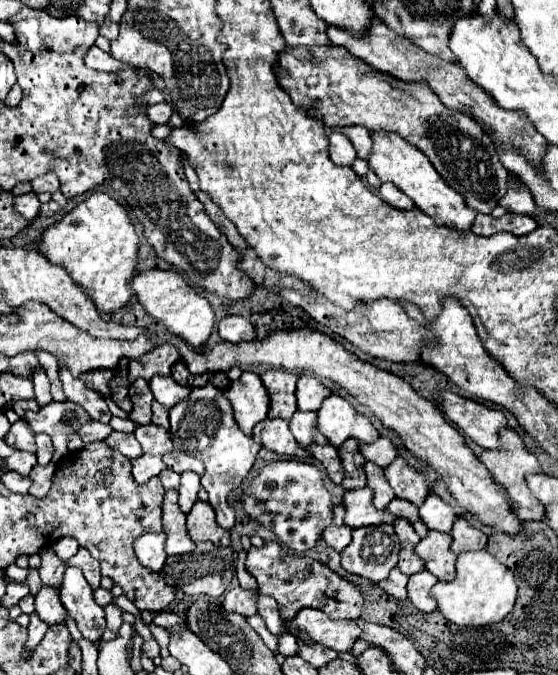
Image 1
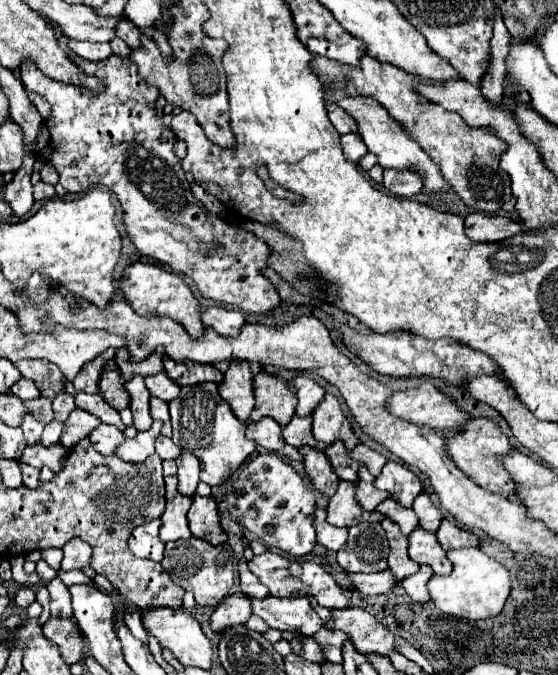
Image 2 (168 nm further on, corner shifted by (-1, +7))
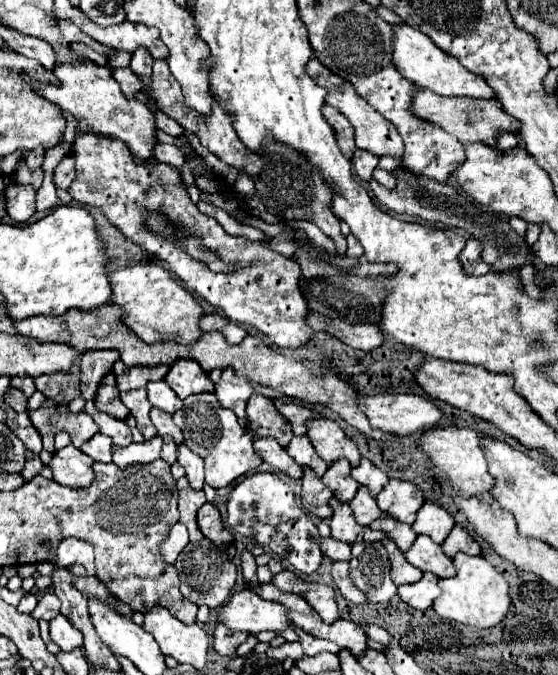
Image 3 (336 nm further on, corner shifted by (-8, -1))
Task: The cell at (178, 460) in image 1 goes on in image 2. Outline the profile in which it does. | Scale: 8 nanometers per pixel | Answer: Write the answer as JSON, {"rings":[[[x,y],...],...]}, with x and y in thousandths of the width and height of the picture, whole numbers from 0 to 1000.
{"rings":[[[292,644],[278,653],[278,668],[289,680],[317,680],[317,674],[324,671],[324,665],[303,647],[292,647]]]}

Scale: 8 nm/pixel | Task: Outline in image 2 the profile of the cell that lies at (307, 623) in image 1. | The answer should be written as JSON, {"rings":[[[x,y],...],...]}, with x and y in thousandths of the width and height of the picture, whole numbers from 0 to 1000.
{"rings":[[[446,884],[446,887],[453,911],[468,914],[486,932],[536,935],[543,941],[565,941],[572,932],[579,932],[575,917],[554,896],[550,884],[529,884],[529,887]]]}

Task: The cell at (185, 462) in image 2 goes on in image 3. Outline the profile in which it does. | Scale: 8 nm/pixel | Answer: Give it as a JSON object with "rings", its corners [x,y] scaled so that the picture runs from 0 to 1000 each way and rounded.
{"rings":[[[333,659],[319,662],[319,686],[330,689],[333,707],[348,727],[358,727],[366,719],[366,680],[344,671]]]}

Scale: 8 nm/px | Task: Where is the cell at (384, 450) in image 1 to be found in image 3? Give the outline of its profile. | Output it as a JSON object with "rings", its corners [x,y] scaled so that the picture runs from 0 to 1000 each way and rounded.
{"rings":[[[649,680],[645,689],[631,695],[631,707],[634,707],[645,719],[656,719],[670,736],[674,736],[674,733],[688,724],[688,719],[695,716],[695,704],[692,704],[685,695],[677,695],[663,680]]]}

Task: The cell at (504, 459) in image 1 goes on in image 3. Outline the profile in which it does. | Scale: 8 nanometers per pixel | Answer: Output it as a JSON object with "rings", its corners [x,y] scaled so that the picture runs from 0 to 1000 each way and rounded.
{"rings":[[[785,633],[785,636],[771,636],[760,641],[760,647],[753,650],[753,665],[778,683],[774,701],[796,698],[806,707],[817,727],[824,727],[824,730],[832,727],[835,736],[842,736],[842,733],[864,736],[875,748],[885,748],[885,739],[878,730],[885,721],[885,710],[875,701],[860,653],[864,653],[864,641],[853,636],[839,636],[839,633],[832,633],[832,636],[821,636],[821,633],[789,636]]]}

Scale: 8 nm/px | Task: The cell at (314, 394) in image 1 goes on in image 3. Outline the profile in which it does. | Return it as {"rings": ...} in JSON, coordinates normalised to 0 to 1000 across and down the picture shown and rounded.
{"rings":[[[505,597],[498,609],[523,627],[527,644],[548,644],[548,621],[573,618],[573,612],[566,612],[563,606],[552,606],[534,597]]]}

